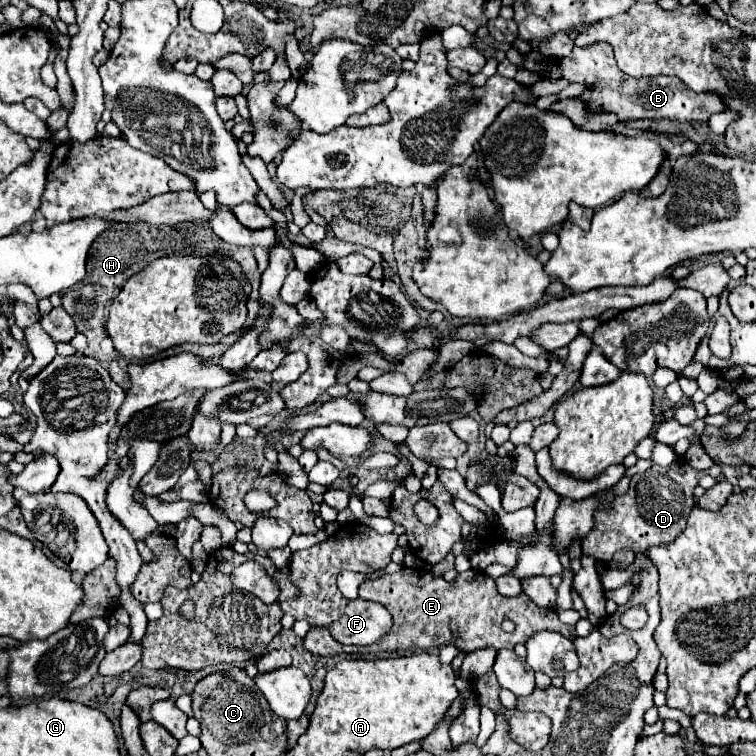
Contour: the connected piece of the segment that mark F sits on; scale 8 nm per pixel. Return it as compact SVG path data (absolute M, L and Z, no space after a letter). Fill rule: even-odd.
M348 523L342 525L332 537L326 541L312 545L302 551L294 551L290 557L290 575L292 575L292 585L298 591L298 597L282 601L284 605L288 603L288 613L294 619L306 619L310 625L320 625L330 631L330 635L340 641L342 645L370 645L376 643L386 631L392 627L392 615L378 603L364 601L364 599L346 599L338 585L336 577L350 569L358 573L374 573L384 569L392 559L392 551L398 545L398 535L380 535L372 527L364 523Z

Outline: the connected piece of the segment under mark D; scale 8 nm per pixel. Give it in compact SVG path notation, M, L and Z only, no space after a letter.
M676 457L676 461L668 467L652 465L646 473L638 473L630 479L630 489L626 495L612 501L610 507L594 513L594 527L582 541L582 553L594 557L596 561L610 563L612 555L622 549L630 549L634 553L644 551L652 545L672 543L686 527L686 519L696 503L694 489L702 473L720 477L720 465L712 465L706 471L696 471L684 457Z

